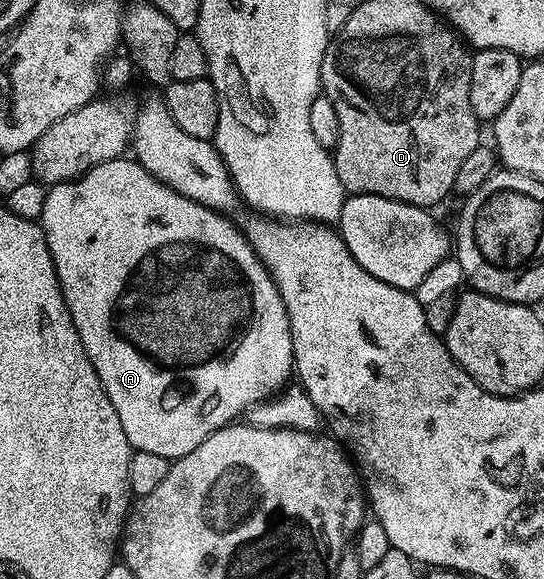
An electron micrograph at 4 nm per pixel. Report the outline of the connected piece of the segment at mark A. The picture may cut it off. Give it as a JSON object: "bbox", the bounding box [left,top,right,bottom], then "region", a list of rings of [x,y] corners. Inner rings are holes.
{"bbox":[40,157,294,461],"region":[[[123,157],[104,165],[96,165],[77,179],[53,184],[46,192],[40,226],[54,262],[56,277],[60,281],[62,296],[68,305],[68,313],[134,451],[160,453],[160,457],[171,461],[184,457],[184,453],[192,453],[192,449],[196,449],[200,441],[204,441],[221,427],[231,426],[241,416],[238,415],[241,411],[242,414],[249,412],[254,404],[287,386],[289,379],[286,378],[289,375],[291,378],[294,371],[294,354],[284,301],[241,226],[237,222],[234,224],[223,212],[214,211],[176,193],[176,189],[152,177],[152,173],[148,173],[148,169],[144,169],[133,158]]]}

